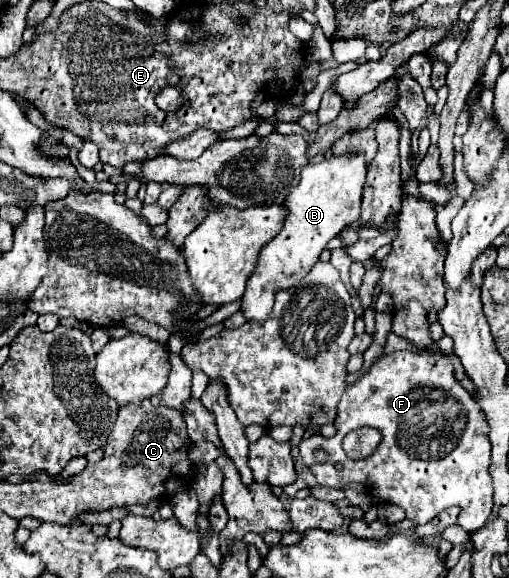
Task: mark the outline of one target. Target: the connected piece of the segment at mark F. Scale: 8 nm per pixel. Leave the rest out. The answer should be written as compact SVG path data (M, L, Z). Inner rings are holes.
M409 301L403 311L395 311L393 317L393 329L399 329L399 335L415 341L417 345L427 345L423 353L413 351L395 351L385 353L373 365L359 373L359 377L353 383L347 383L345 393L339 401L339 413L335 419L337 433L333 437L323 437L321 433L315 433L313 437L307 437L301 441L299 451L303 463L311 469L319 485L333 487L345 491L347 485L359 483L363 485L373 497L377 497L383 503L397 505L405 511L407 519L411 519L415 525L429 523L437 513L441 513L447 507L461 507L469 517L461 517L461 527L467 533L473 533L477 527L483 527L487 521L491 509L493 509L493 483L489 477L489 459L491 459L491 443L487 439L487 423L483 419L481 409L471 399L469 391L465 391L459 381L453 377L453 365L449 363L447 355L441 353L435 343L429 337L429 321L427 313L417 301ZM357 427L375 427L383 435L383 443L367 457L353 461L349 459L343 449L341 441L343 437L357 429ZM321 447L329 453L327 463L315 463L313 451ZM341 463L337 469L335 465Z

